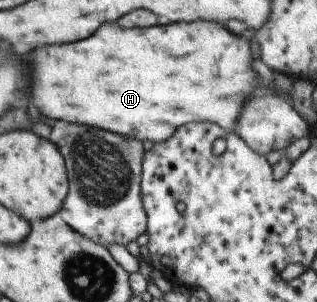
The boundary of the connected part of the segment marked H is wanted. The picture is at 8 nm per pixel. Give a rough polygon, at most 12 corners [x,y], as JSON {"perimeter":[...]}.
{"perimeter":[[214,21],[30,54],[30,112],[157,143],[260,88]]}

